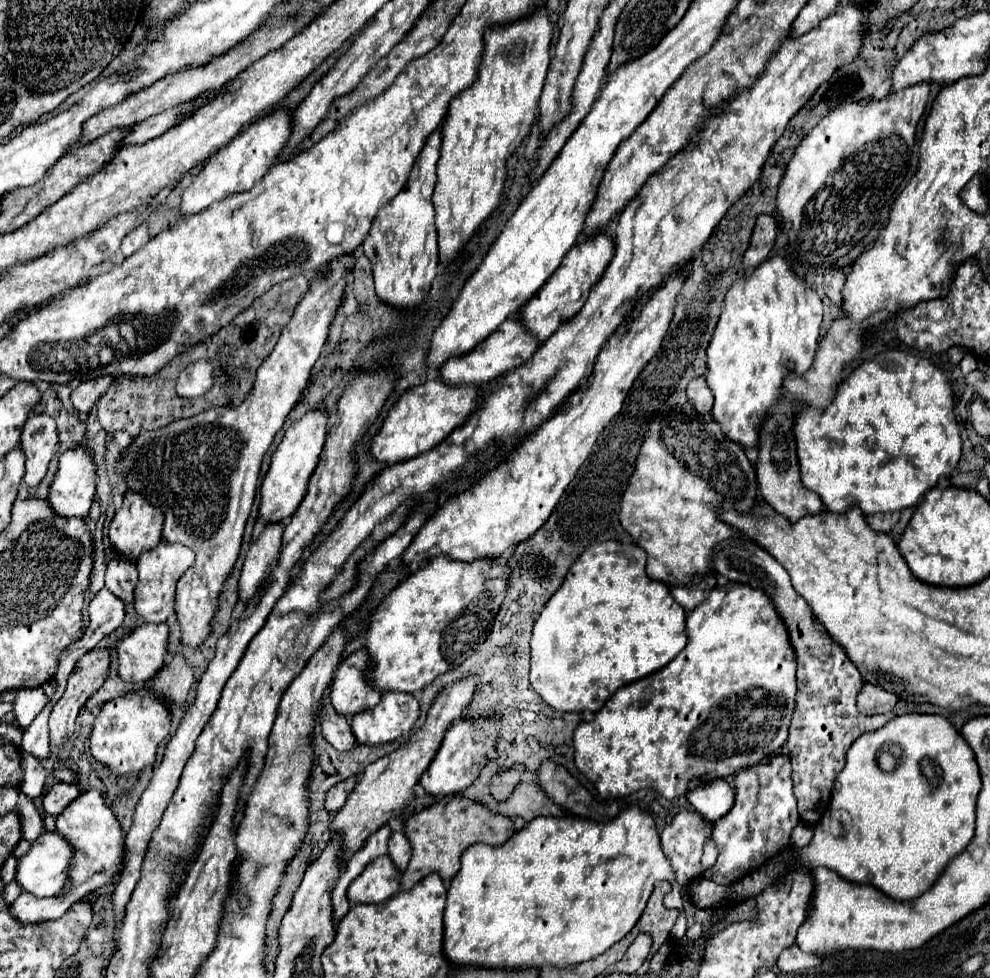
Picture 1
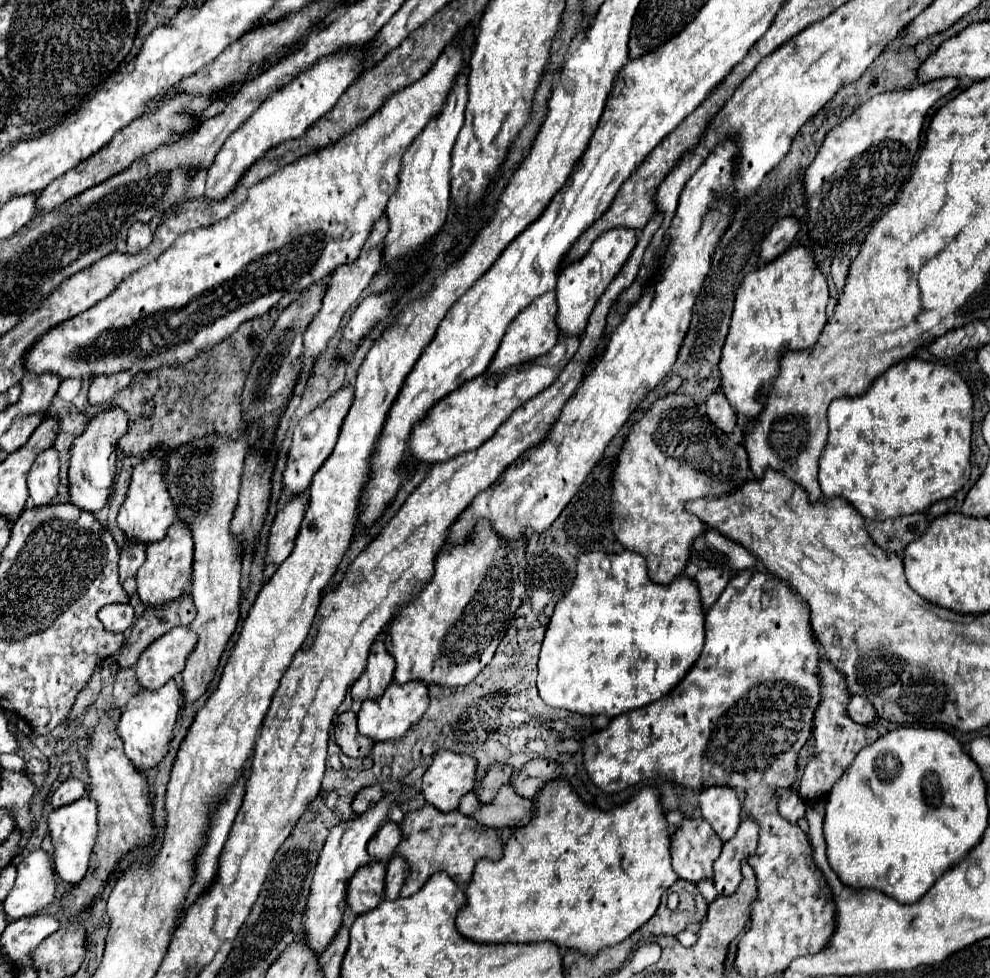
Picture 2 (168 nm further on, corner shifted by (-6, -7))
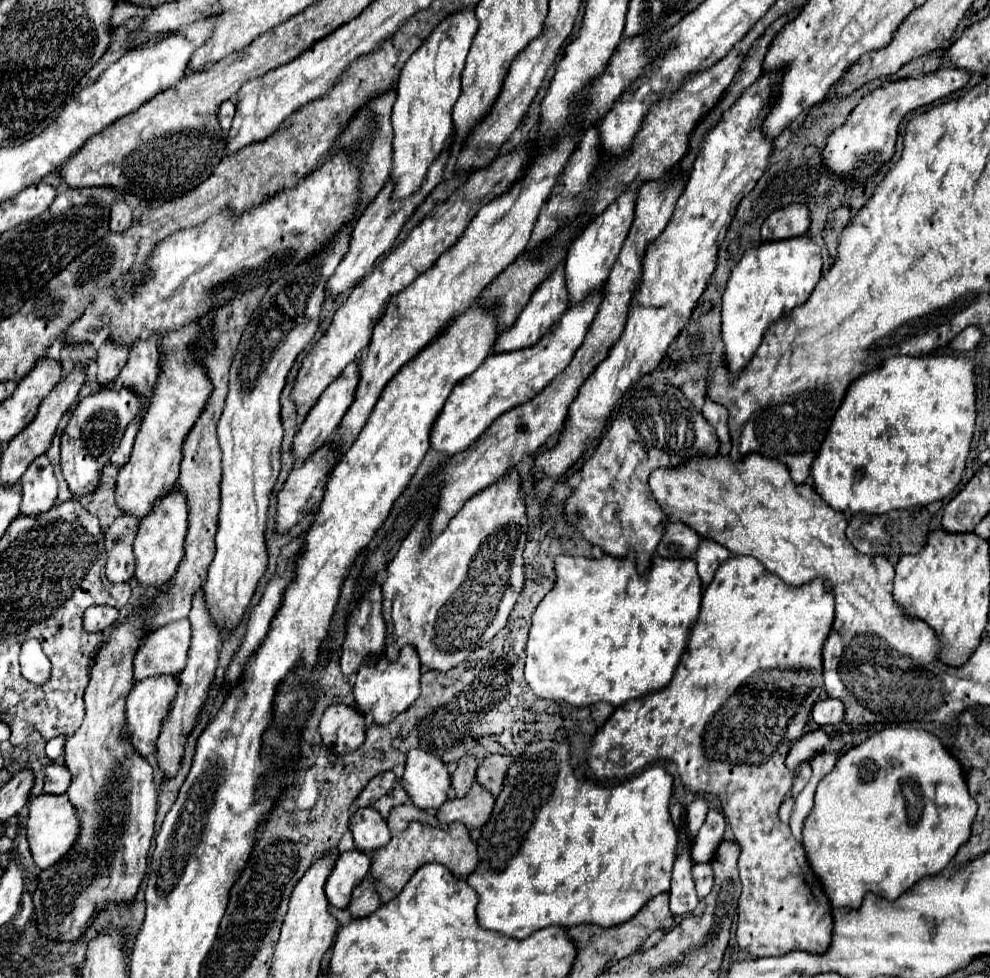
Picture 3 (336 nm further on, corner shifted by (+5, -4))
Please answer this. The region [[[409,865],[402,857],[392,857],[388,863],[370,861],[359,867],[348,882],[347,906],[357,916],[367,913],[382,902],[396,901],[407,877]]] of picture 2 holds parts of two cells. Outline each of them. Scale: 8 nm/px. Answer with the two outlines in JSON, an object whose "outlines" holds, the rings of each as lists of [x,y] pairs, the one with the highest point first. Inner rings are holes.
{"outlines":[[[[392,857],[386,863],[386,875],[384,875],[384,900],[396,901],[400,898],[400,889],[407,877],[409,865],[402,857]]],[[[370,861],[359,867],[348,882],[347,906],[357,916],[367,913],[384,900],[384,875],[386,863]]]]}

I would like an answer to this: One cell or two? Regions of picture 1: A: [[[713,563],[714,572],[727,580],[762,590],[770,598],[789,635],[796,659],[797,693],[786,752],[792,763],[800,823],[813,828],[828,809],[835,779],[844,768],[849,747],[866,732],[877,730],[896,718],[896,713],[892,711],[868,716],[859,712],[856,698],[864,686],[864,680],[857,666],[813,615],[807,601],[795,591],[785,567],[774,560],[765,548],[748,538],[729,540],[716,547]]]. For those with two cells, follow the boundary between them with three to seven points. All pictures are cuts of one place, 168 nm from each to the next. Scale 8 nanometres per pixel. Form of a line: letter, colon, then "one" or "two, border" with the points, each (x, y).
A: one

